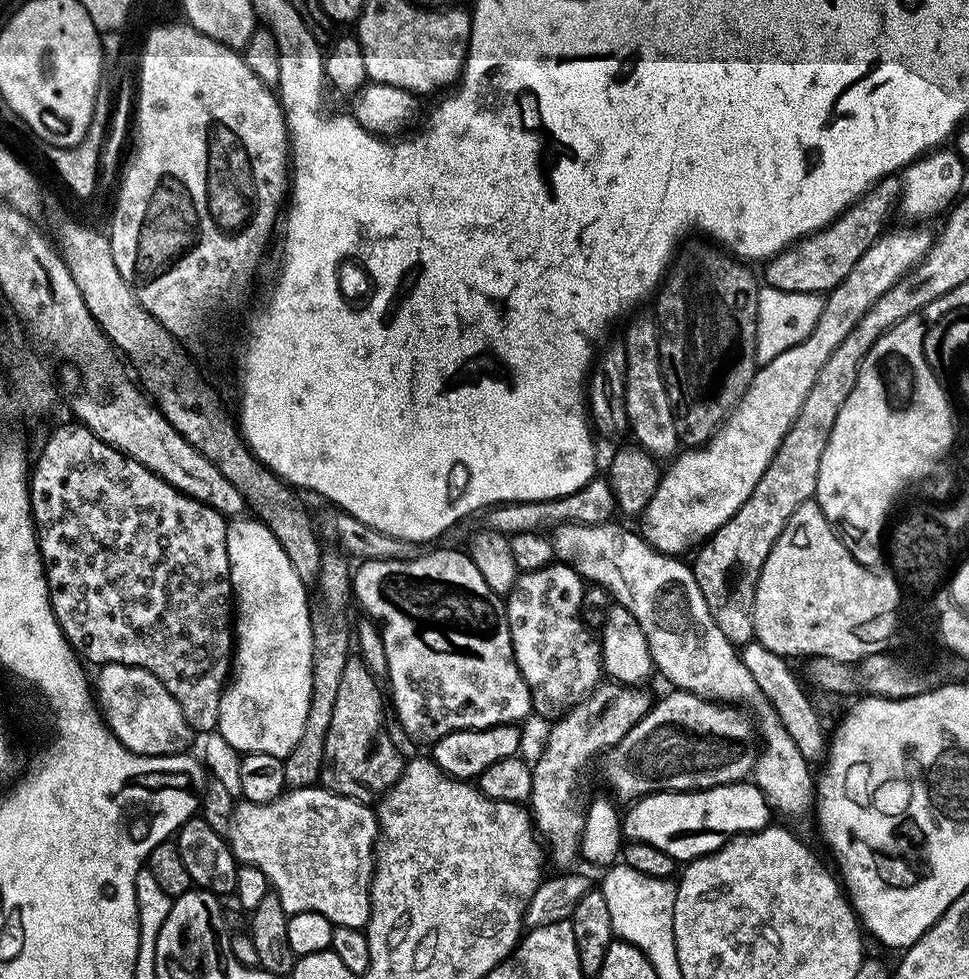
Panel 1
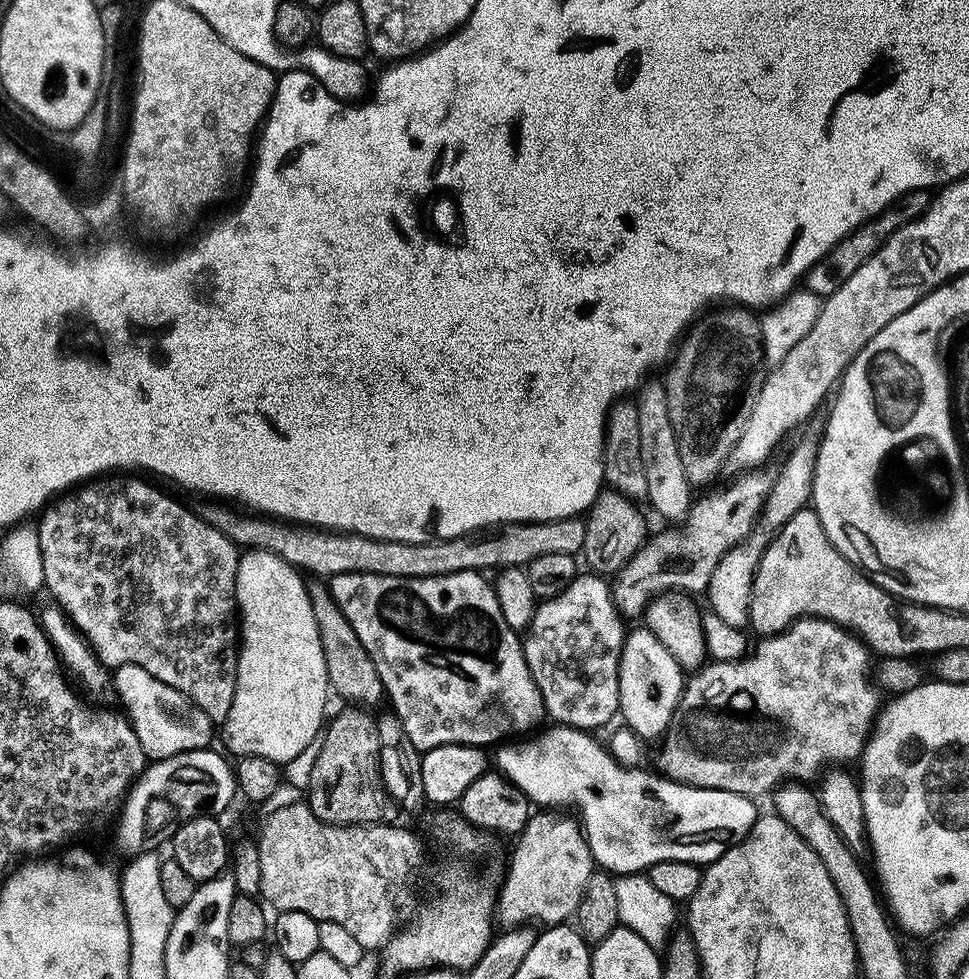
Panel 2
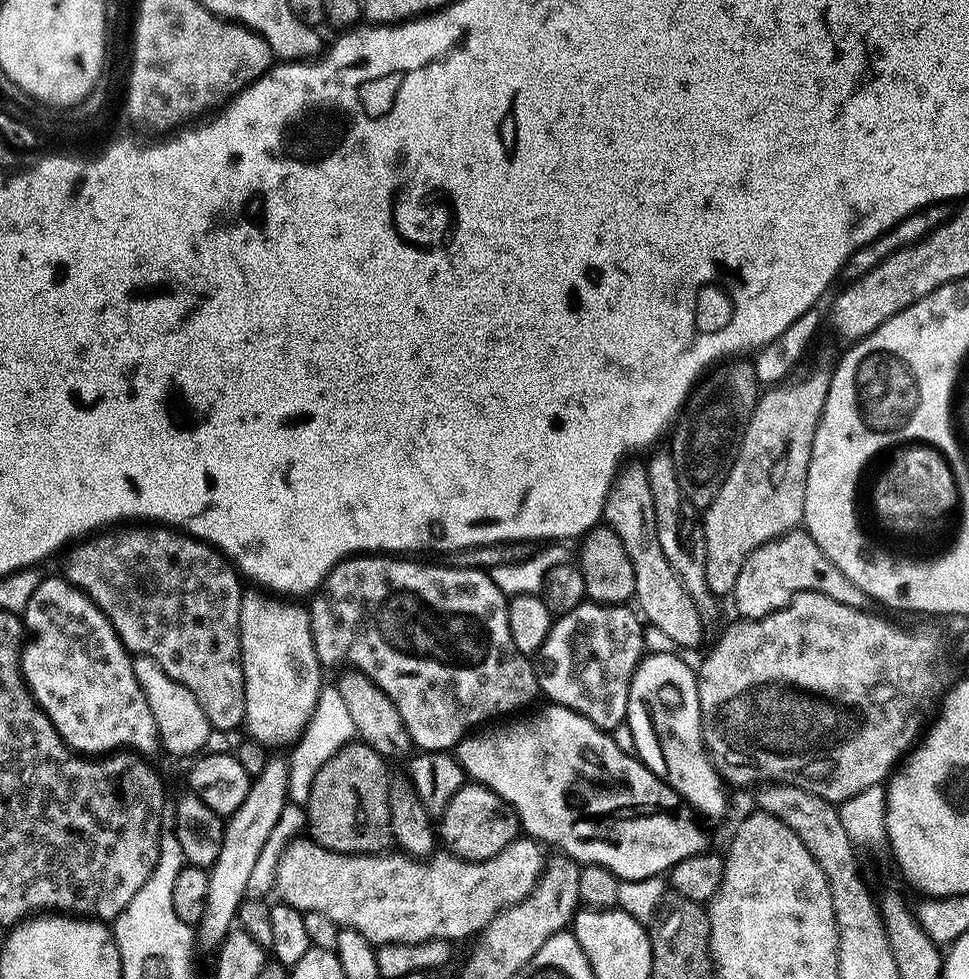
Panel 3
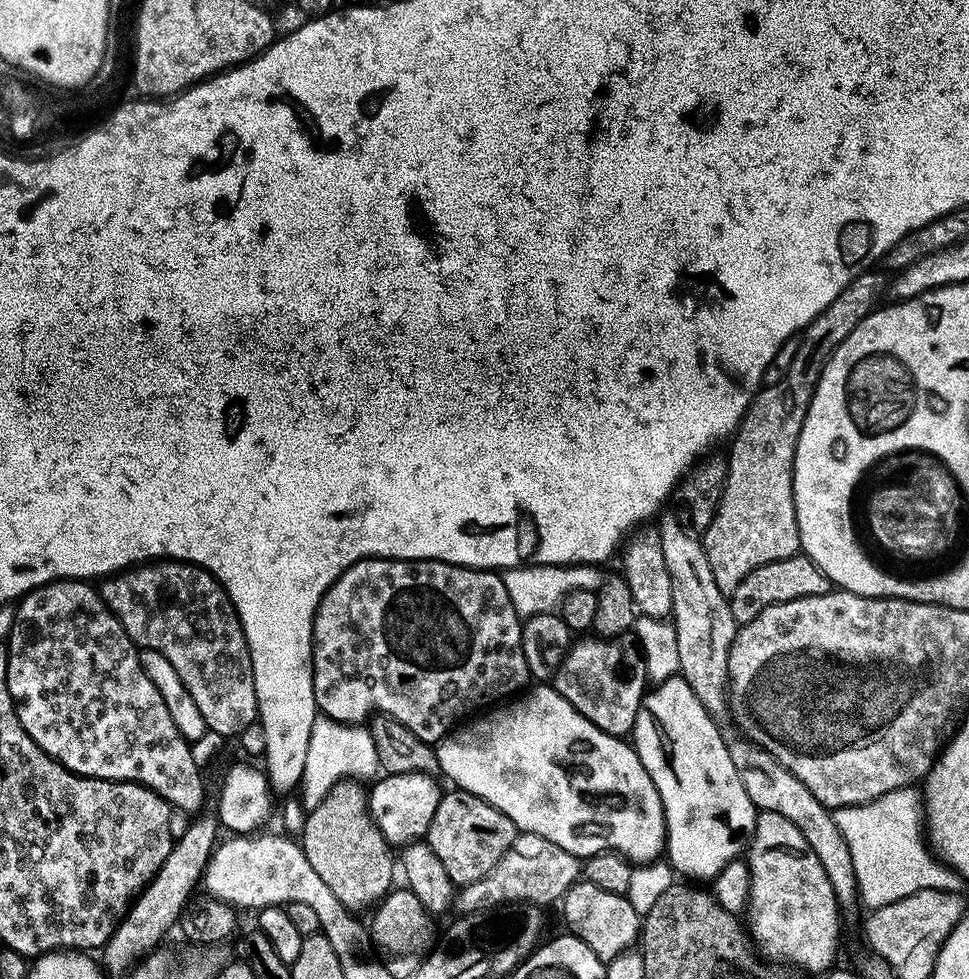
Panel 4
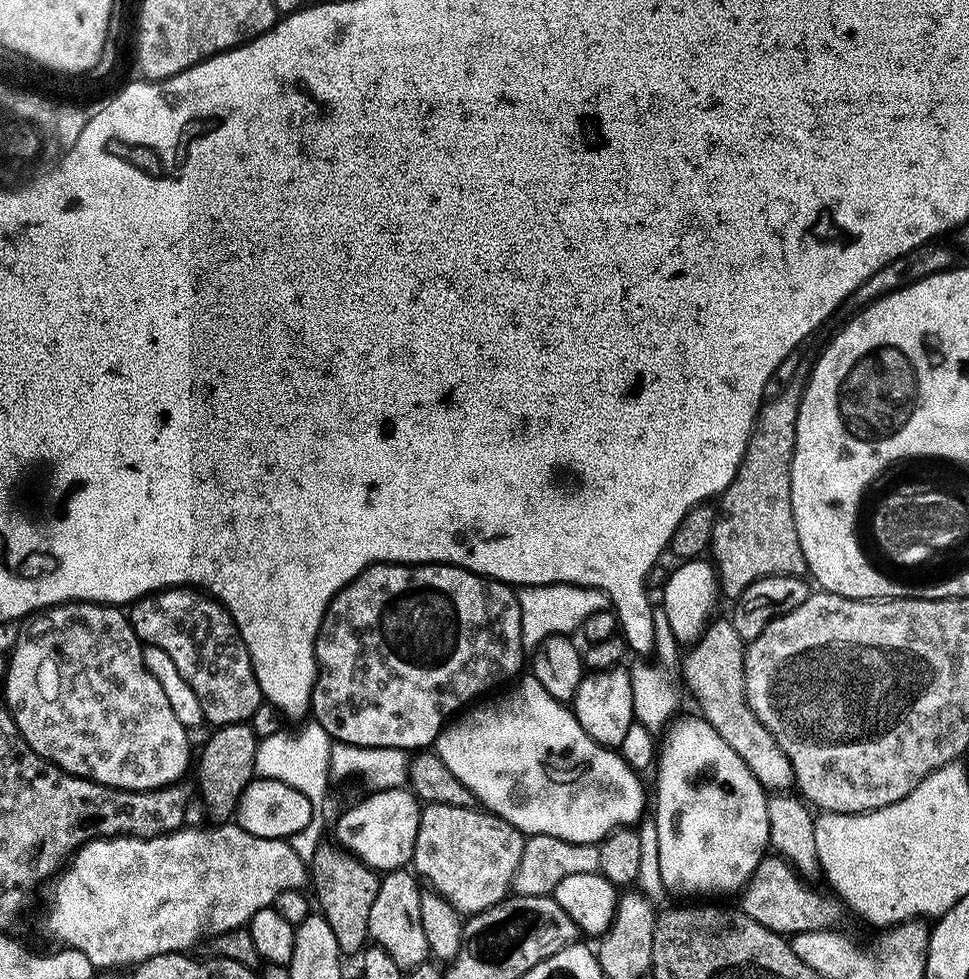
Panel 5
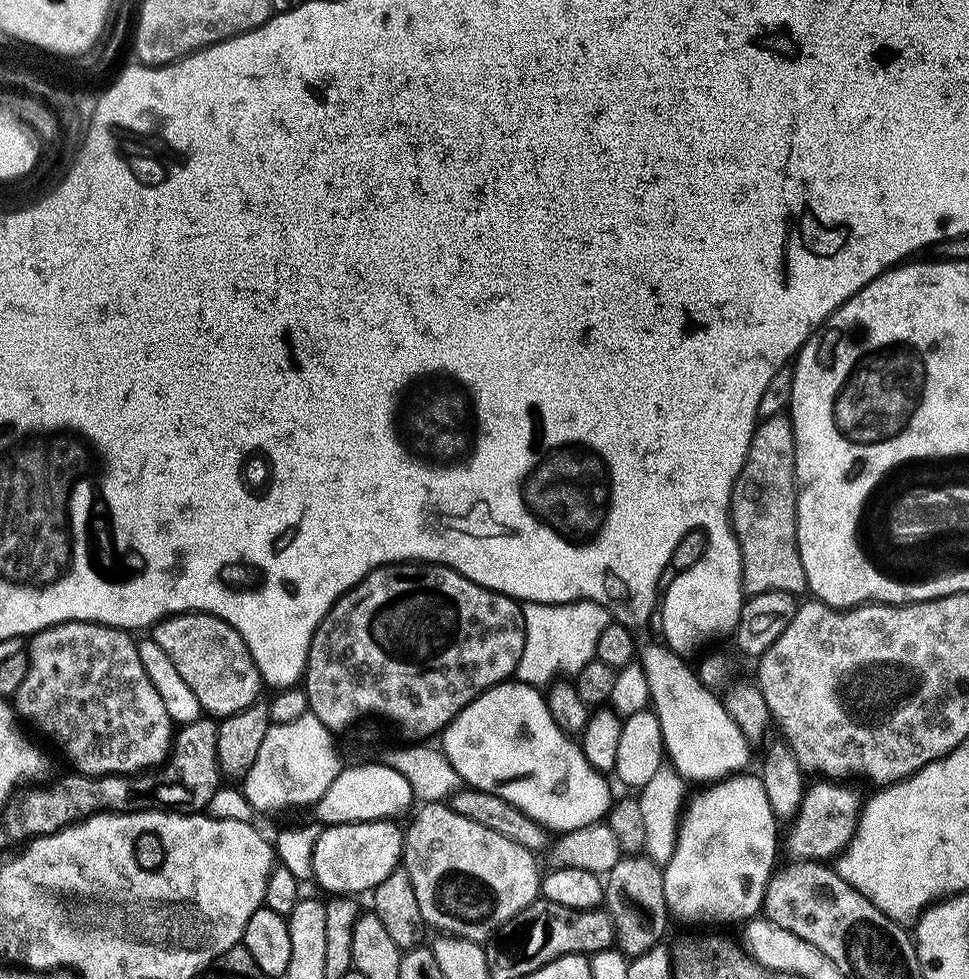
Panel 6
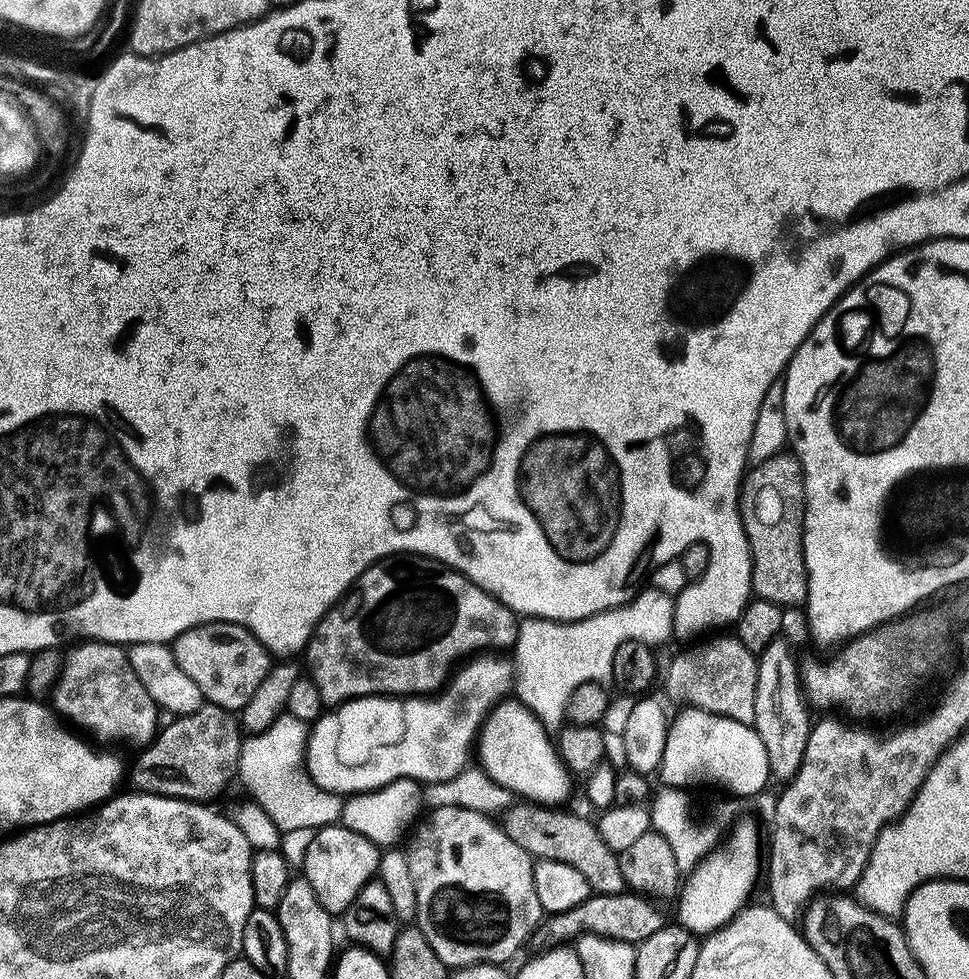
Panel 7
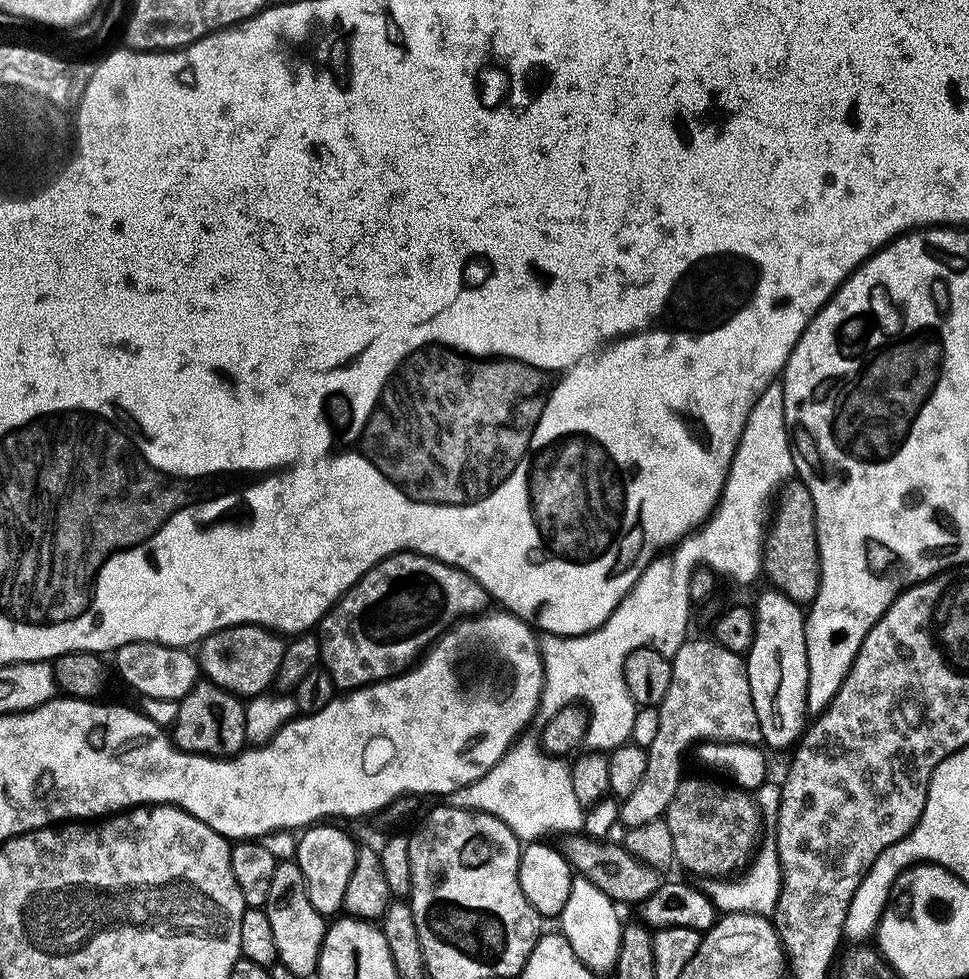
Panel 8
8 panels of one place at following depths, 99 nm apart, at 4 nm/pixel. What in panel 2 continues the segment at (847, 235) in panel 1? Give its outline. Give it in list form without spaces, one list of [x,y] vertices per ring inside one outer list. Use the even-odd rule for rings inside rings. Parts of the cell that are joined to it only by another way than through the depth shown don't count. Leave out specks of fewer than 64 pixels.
[[[914,192],[903,202],[889,208],[880,219],[869,220],[853,236],[845,238],[821,264],[814,266],[814,270],[808,272],[806,277],[807,291],[821,298],[838,294],[838,290],[842,290],[842,286],[846,286],[846,282],[850,282],[850,278],[854,278],[854,274],[858,274],[858,270],[862,270],[862,266],[866,266],[866,262],[870,262],[870,258],[874,258],[874,254],[878,254],[878,250],[882,250],[884,243],[895,232],[912,224],[919,216],[923,216],[931,208],[932,201],[933,197],[928,192]]]

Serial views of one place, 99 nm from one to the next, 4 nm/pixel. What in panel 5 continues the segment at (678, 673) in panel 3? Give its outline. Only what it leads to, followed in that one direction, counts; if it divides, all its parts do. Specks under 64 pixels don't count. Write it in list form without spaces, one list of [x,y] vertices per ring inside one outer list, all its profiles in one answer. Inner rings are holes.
[[[699,715],[696,716],[688,716],[685,720],[677,719],[667,729],[666,739],[668,738],[668,742],[659,753],[658,767],[655,769],[655,772],[657,772],[656,796],[654,792],[654,808],[656,804],[654,823],[658,830],[658,862],[662,866],[662,882],[669,893],[681,892],[684,896],[716,898],[712,896],[724,896],[727,892],[740,894],[748,887],[748,884],[752,881],[753,874],[758,870],[758,866],[766,859],[770,852],[772,842],[770,810],[768,809],[770,796],[769,793],[764,791],[764,788],[758,782],[758,778],[754,778],[754,774],[750,774],[750,766],[746,766],[746,762],[742,762],[742,758],[738,758],[738,754],[734,754],[734,750],[730,750],[730,746],[726,746],[726,742],[722,742],[718,730],[714,730],[714,726],[710,726],[707,720]]]

